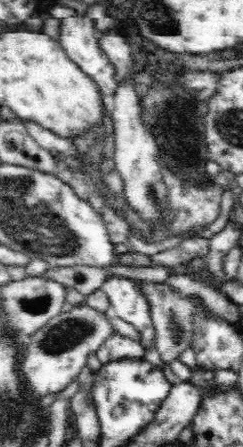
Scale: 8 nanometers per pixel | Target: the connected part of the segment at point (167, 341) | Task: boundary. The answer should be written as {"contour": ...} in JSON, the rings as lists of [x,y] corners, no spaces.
{"contour":[[[134,280],[138,285],[138,292],[142,295],[146,304],[150,305],[150,318],[155,328],[156,349],[160,359],[172,363],[178,360],[181,353],[186,349],[192,349],[197,341],[198,322],[209,320],[210,317],[218,317],[208,311],[203,305],[202,299],[196,296],[186,296],[174,290],[165,282],[143,282]]]}

